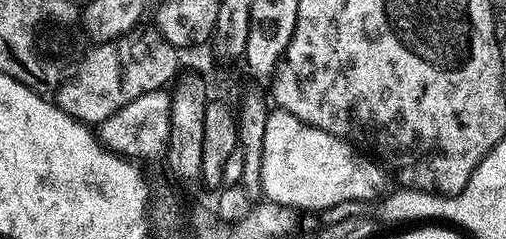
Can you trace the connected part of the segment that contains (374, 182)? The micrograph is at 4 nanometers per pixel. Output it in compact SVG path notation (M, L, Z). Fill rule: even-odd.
M274 107L270 111L262 152L262 193L268 203L300 210L337 208L356 200L373 202L386 191L385 180L385 169L346 140L327 134L327 130L307 126L307 122L282 108Z

